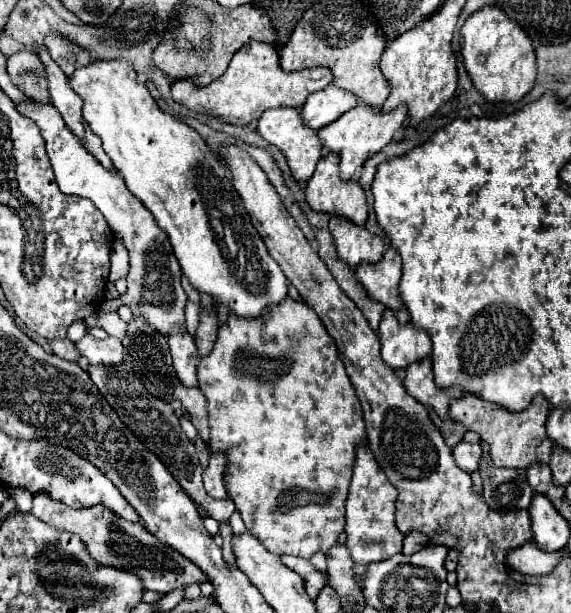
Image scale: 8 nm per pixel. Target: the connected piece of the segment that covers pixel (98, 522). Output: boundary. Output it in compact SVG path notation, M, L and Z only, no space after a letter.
M36 494L32 502L32 514L58 530L78 534L86 550L90 552L90 556L98 562L98 566L110 566L110 568L126 570L130 574L138 574L138 578L142 578L144 590L156 590L156 592L166 594L190 582L200 584L208 580L196 564L192 564L188 558L184 558L174 548L162 544L142 524L126 522L124 518L118 518L112 510L106 510L102 506L72 510L70 506L62 502L54 502L54 498L50 498L48 494Z

